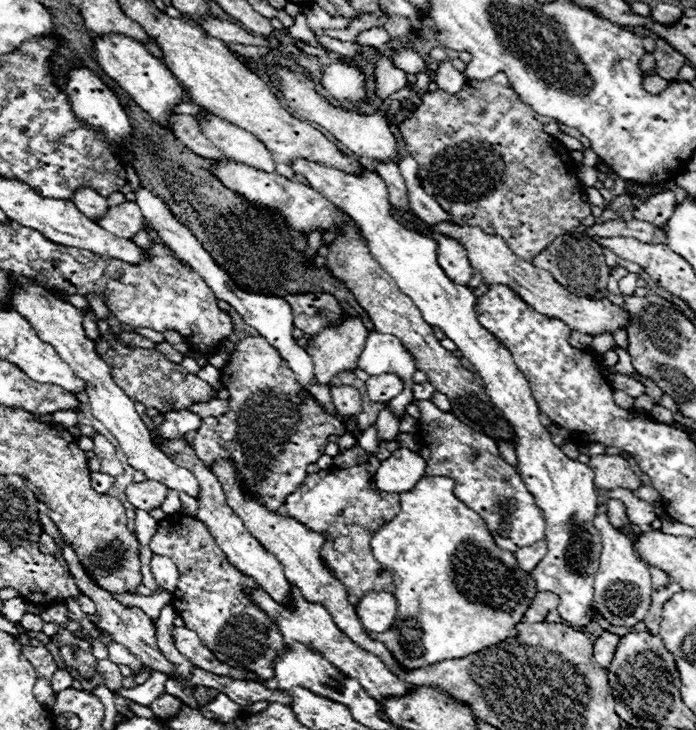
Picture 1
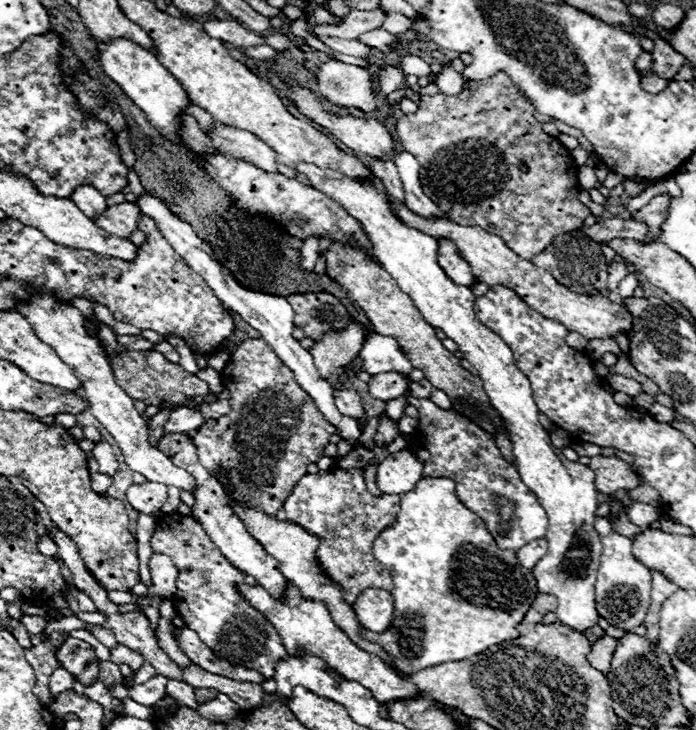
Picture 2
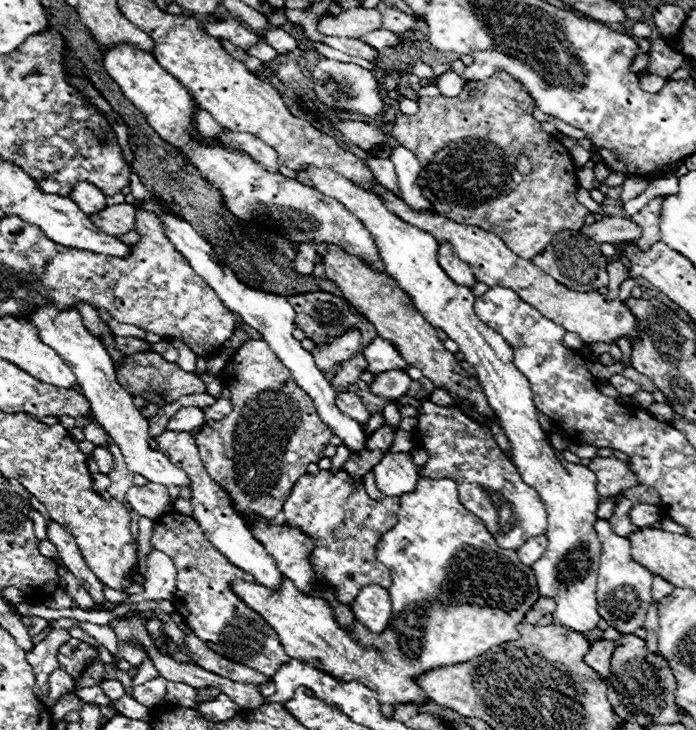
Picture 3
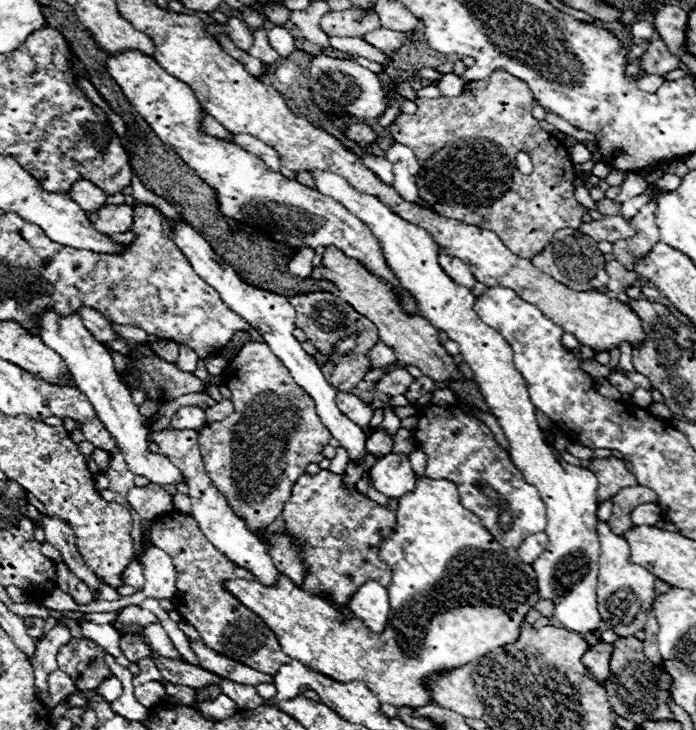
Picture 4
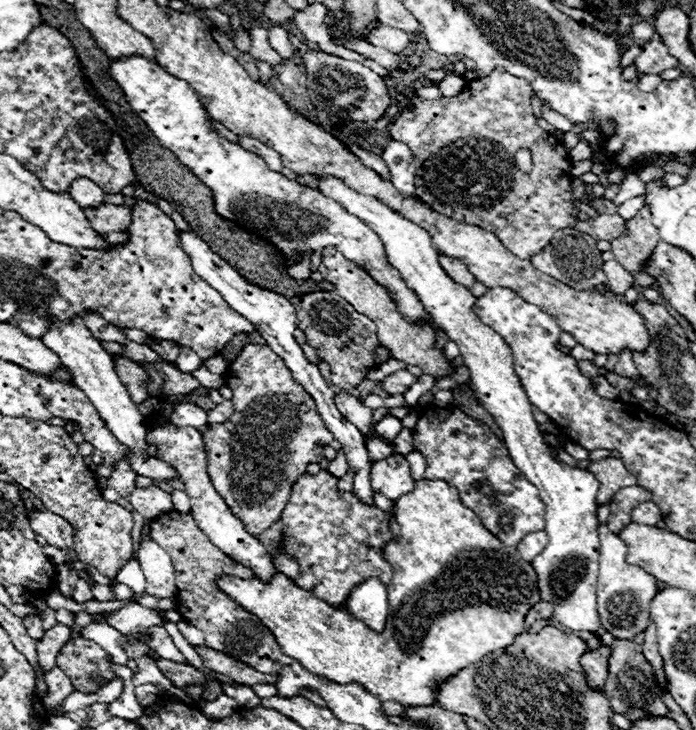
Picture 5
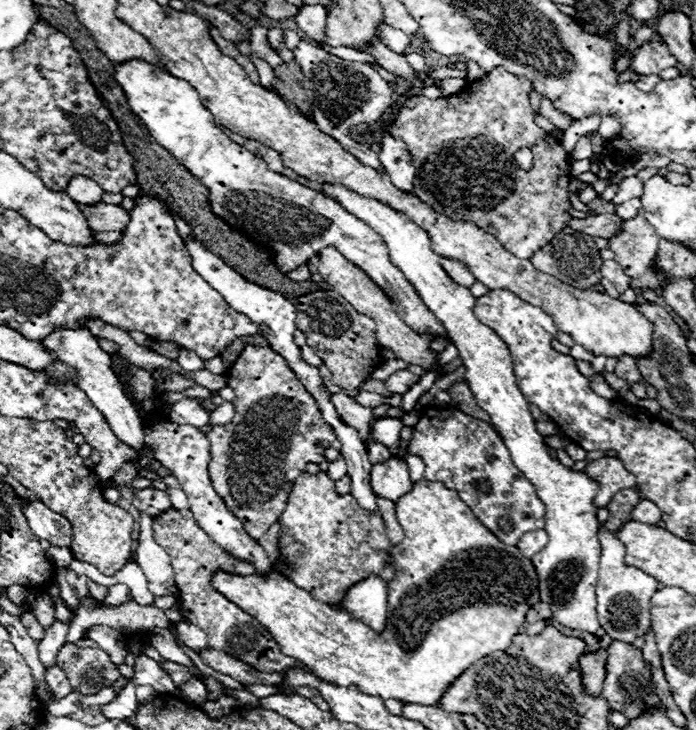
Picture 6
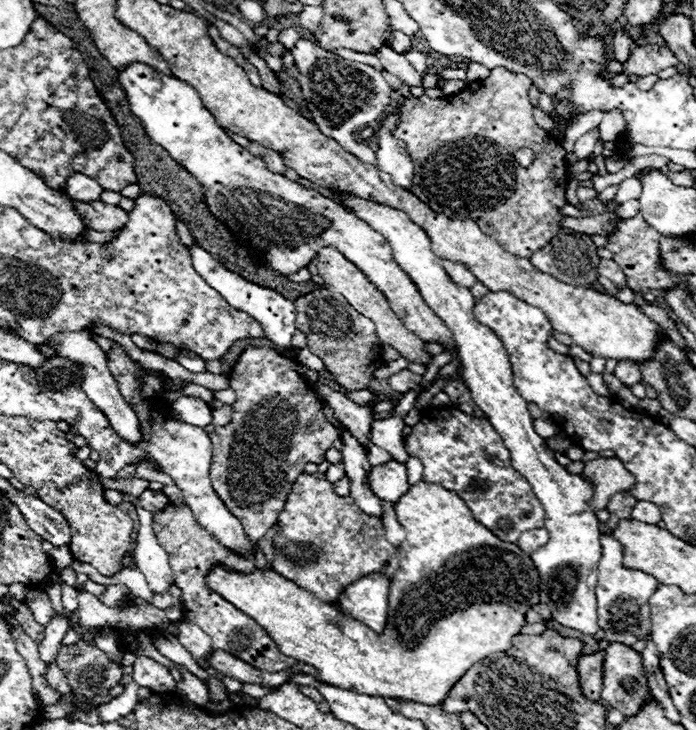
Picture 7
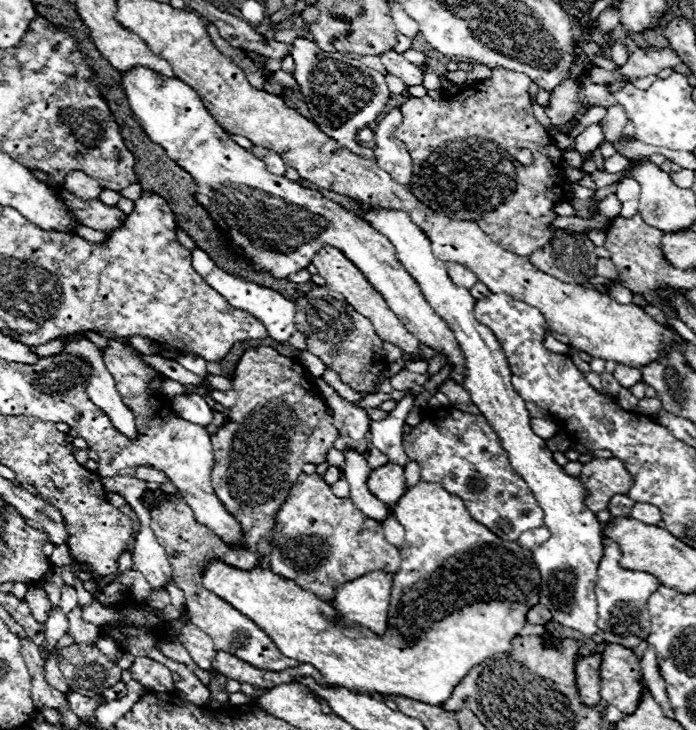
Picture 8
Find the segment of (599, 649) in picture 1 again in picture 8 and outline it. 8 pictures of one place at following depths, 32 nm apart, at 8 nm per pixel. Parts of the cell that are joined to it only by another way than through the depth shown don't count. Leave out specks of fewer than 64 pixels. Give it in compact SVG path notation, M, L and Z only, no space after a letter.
M600 654L584 656L576 664L576 688L586 706L600 702Z

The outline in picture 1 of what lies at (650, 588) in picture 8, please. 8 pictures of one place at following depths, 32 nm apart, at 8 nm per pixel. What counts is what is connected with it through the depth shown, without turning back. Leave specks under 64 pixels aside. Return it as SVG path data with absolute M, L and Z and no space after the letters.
M598 514L594 518L594 526L602 536L602 554L600 566L594 580L594 608L600 616L604 616L612 626L628 626L634 628L640 620L644 620L650 608L650 568L634 554L634 542L620 534L610 522L606 514Z

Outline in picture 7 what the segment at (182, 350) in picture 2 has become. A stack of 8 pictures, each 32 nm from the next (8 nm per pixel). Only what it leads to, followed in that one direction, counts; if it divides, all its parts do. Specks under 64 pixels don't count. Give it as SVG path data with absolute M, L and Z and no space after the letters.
M180 352L176 360L190 372L206 372L206 362L200 356L194 356L192 352Z

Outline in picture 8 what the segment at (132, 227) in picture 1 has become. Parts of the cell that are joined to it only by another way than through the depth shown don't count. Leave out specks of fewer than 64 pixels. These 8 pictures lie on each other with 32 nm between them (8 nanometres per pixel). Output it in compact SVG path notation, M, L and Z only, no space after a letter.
M34 170L32 174L34 174L42 184L46 184L48 188L52 188L52 190L64 200L64 204L70 208L70 212L76 216L76 220L78 220L80 224L90 226L90 228L100 230L100 232L114 230L114 228L120 228L120 226L124 224L126 214L120 212L118 208L106 206L106 204L102 204L100 200L82 200L82 198L70 194L66 188L54 188L44 172Z

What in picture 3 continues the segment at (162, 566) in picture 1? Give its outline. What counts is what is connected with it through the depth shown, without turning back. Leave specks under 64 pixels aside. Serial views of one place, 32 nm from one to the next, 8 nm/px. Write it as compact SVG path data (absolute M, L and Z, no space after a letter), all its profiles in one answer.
M150 550L146 558L146 579L144 592L130 596L122 603L105 601L102 606L94 605L93 611L107 611L120 605L136 604L145 600L170 600L176 594L176 566L160 550Z

